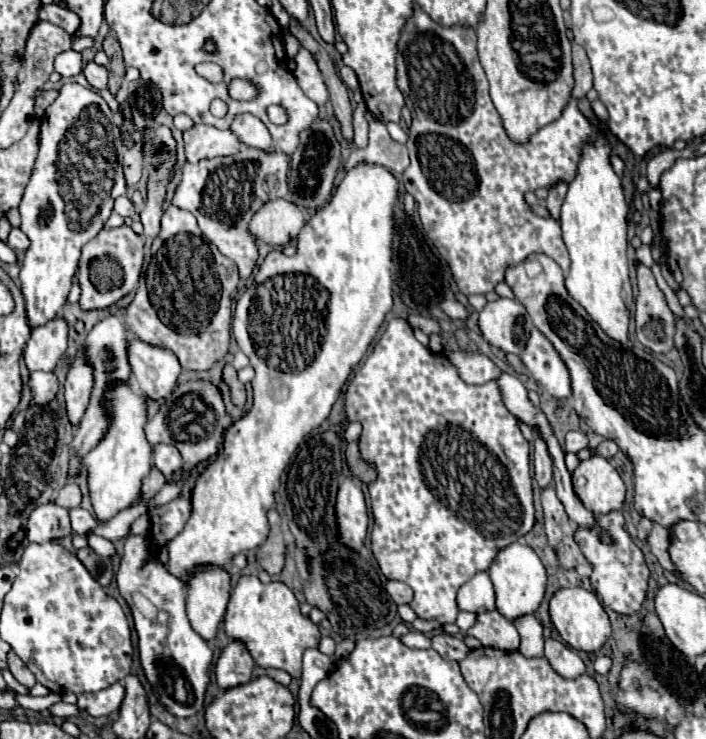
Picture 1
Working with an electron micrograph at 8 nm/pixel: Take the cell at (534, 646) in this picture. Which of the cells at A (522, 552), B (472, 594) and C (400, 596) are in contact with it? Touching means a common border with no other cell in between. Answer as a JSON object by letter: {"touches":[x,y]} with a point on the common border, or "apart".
{"A":{"touches":[522,614]},"B":"apart","C":"apart"}

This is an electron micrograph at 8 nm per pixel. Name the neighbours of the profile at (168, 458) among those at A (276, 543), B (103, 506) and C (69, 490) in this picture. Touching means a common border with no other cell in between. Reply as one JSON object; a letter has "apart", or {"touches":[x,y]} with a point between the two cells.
{"A":"apart","B":{"touches":[152,456]},"C":"apart"}

